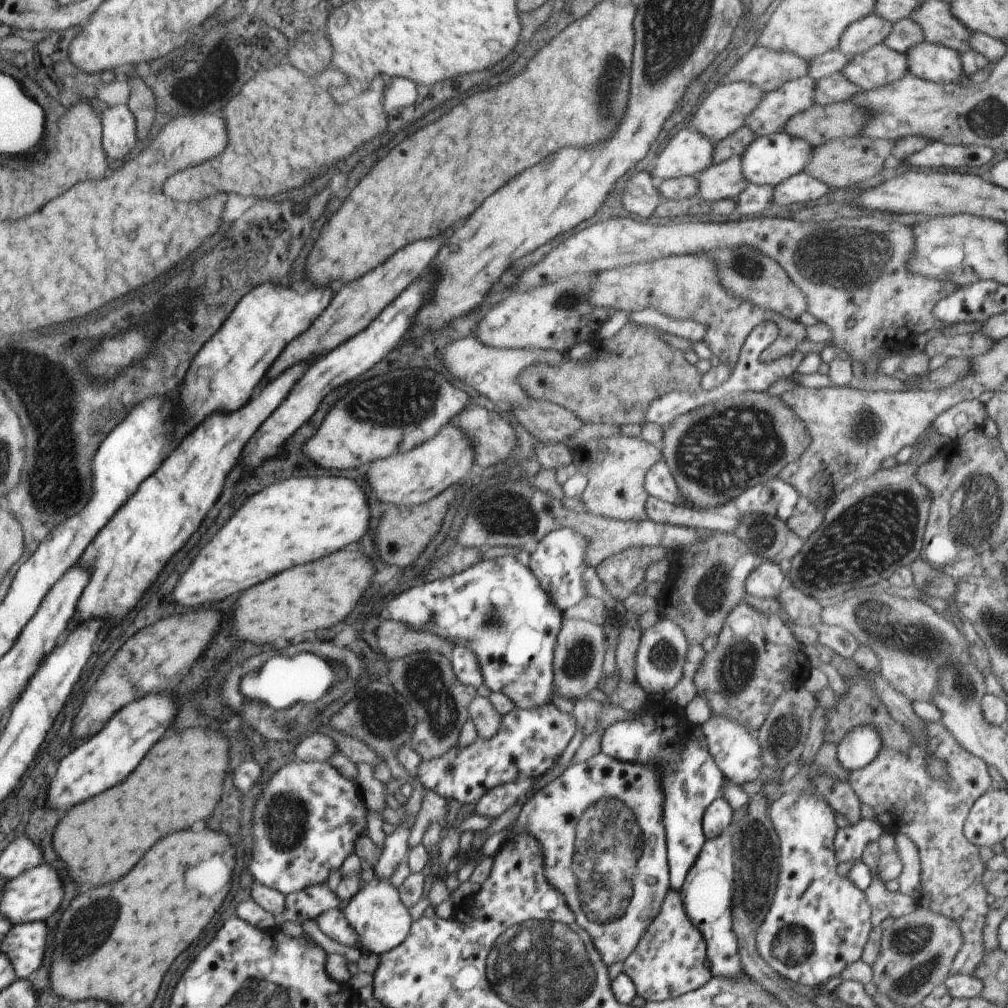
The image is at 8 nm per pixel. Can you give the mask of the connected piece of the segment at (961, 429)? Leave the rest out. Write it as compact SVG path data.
M978 399L966 400L956 404L947 412L940 414L932 422L938 434L948 436L951 441L961 438L966 432L974 428L983 427L987 423L985 404Z

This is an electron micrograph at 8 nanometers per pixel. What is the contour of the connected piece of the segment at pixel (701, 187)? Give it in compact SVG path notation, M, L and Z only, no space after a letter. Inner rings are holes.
M740 155L711 165L695 176L698 195L706 201L737 199L749 186L742 174Z

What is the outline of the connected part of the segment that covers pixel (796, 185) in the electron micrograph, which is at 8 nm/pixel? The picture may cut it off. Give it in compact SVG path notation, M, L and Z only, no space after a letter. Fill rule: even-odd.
M806 173L794 174L774 186L773 211L778 211L789 204L806 204L806 202L818 200L818 198L828 195L830 190L831 188L824 182L816 180Z

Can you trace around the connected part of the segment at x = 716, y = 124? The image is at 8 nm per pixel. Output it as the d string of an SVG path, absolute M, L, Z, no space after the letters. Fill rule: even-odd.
M736 81L728 84L715 84L702 97L698 110L691 114L687 125L696 130L698 134L706 136L714 144L739 130L744 125L746 116L760 104L763 96L763 90L756 83Z

